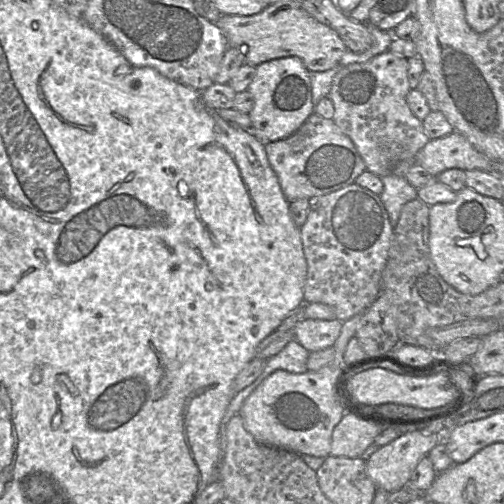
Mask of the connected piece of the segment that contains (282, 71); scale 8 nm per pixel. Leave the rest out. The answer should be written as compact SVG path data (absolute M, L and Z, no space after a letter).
M297 57L273 59L256 66L254 78L246 90L254 102L248 113L253 136L261 142L290 137L314 113L309 71Z

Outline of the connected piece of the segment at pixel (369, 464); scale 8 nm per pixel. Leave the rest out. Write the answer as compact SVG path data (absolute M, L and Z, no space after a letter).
M419 431L406 432L390 443L376 448L365 461L366 473L376 488L381 488L388 493L398 491L408 484L419 460L440 441L441 437L437 434L424 434Z

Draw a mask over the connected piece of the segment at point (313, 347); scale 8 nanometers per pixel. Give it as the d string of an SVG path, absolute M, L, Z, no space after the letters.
M302 319L294 327L294 339L309 352L320 351L334 345L340 335L342 324L338 319Z

